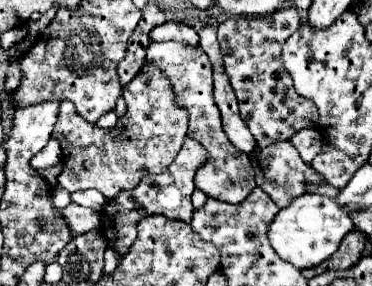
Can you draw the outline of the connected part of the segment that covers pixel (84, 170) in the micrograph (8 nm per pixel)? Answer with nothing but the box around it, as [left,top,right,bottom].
[53,62,187,198]

